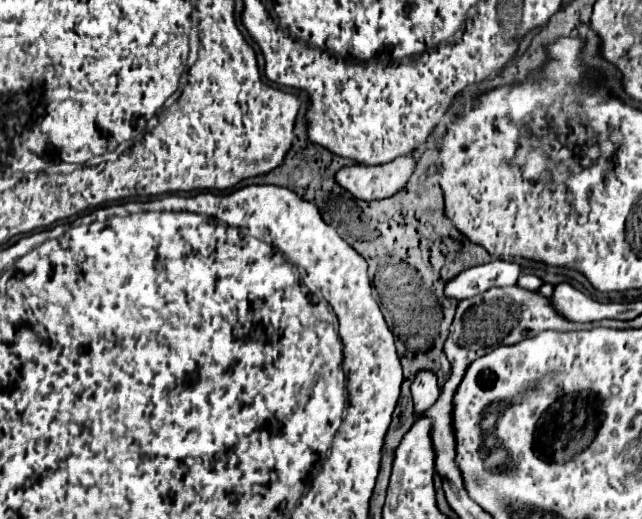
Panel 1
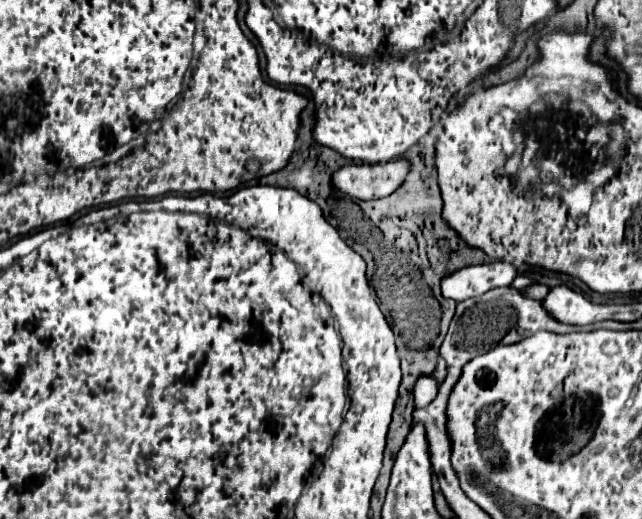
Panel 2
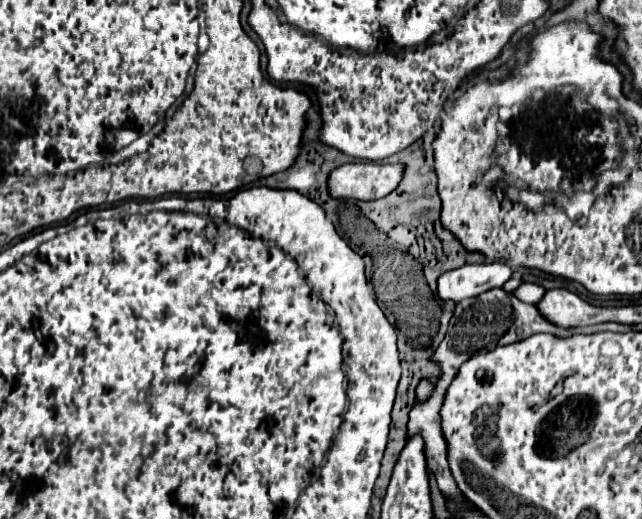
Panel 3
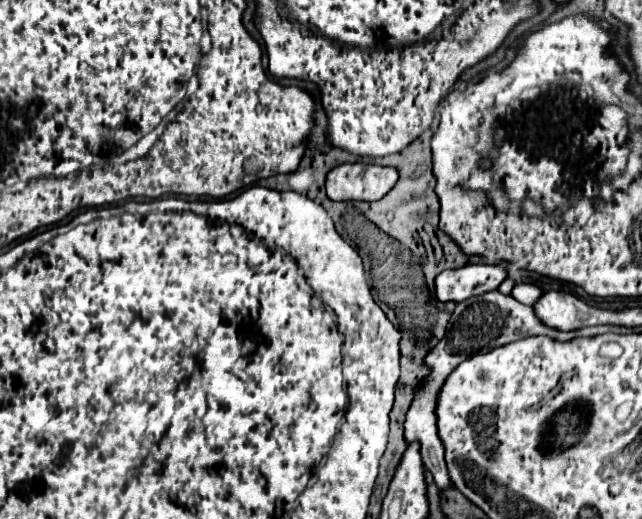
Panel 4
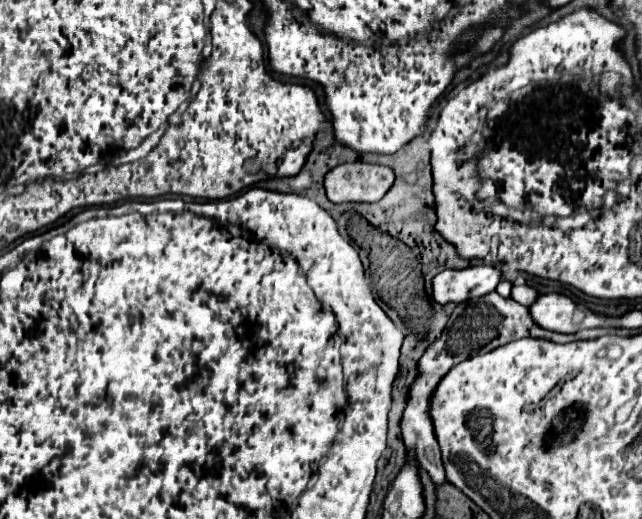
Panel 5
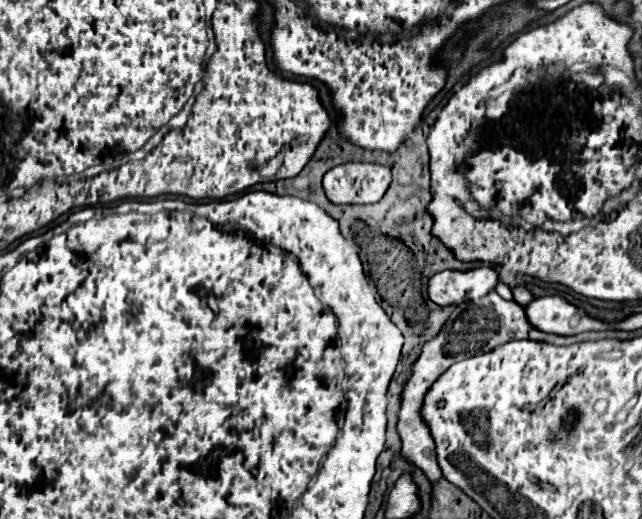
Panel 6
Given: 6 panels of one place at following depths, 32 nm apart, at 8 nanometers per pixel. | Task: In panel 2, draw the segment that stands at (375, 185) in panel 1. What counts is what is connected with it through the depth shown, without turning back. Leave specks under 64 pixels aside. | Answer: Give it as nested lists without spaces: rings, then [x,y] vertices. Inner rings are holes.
[[[398,158],[388,164],[348,164],[334,176],[334,186],[358,200],[376,200],[394,194],[410,172],[410,160]]]

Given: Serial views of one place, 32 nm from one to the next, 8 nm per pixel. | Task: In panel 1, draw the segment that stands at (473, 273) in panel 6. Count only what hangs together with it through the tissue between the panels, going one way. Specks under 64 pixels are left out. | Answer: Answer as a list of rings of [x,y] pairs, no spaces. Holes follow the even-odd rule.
[[[492,260],[488,264],[474,266],[468,272],[462,272],[460,276],[456,276],[456,280],[450,280],[446,284],[446,292],[452,298],[464,300],[464,298],[482,294],[492,286],[516,284],[520,274],[522,274],[522,268],[518,264],[506,262],[506,260]]]

